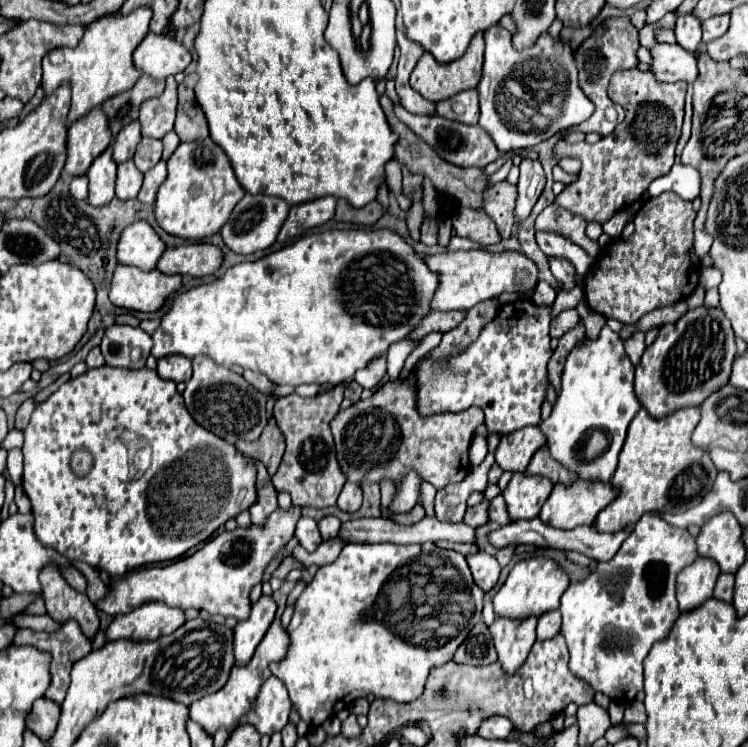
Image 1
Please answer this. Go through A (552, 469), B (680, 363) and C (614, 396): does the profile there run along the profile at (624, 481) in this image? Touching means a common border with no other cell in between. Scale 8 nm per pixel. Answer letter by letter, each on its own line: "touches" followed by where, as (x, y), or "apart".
A: apart
B: touches (667, 414)
C: touches (624, 443)

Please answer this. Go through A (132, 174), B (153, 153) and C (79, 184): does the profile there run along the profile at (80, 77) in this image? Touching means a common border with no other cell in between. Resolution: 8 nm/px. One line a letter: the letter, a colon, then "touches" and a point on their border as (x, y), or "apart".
A: apart
B: apart
C: apart

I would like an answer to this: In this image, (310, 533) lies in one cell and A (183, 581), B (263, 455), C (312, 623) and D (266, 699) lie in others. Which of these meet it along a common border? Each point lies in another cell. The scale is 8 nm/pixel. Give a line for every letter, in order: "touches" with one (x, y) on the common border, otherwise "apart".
A: touches (296, 524)
B: apart
C: apart
D: apart

